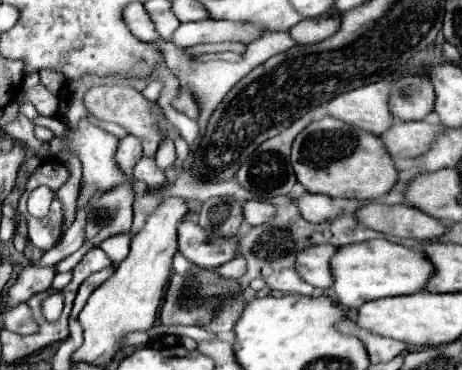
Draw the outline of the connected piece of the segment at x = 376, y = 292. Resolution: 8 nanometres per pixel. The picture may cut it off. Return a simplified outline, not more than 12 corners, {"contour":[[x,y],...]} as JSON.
{"contour":[[371,239],[337,247],[329,295],[345,309],[411,295],[433,267]]}

